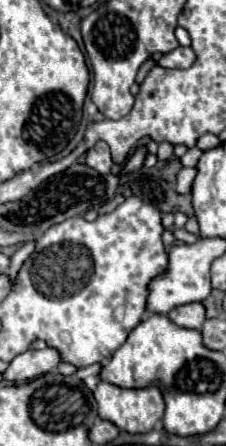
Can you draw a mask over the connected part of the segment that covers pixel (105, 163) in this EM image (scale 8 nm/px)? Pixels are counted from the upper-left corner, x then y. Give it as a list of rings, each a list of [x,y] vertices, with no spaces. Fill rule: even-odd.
[[[99,140],[99,144],[95,144],[93,148],[87,150],[85,164],[91,166],[91,168],[95,168],[99,174],[107,174],[111,170],[111,166],[113,166],[111,154],[109,154],[107,144],[103,144],[103,140]]]

